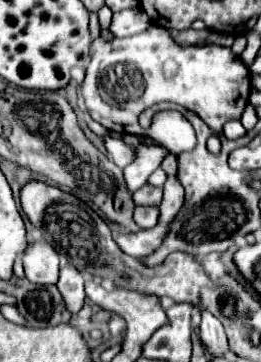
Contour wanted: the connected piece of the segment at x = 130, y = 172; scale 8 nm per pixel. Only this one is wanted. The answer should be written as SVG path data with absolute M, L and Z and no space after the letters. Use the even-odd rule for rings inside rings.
M123 135L123 141L135 151L133 163L125 167L125 181L129 191L137 191L141 185L147 183L149 175L161 165L169 151L163 145L145 145L143 139L137 135Z

